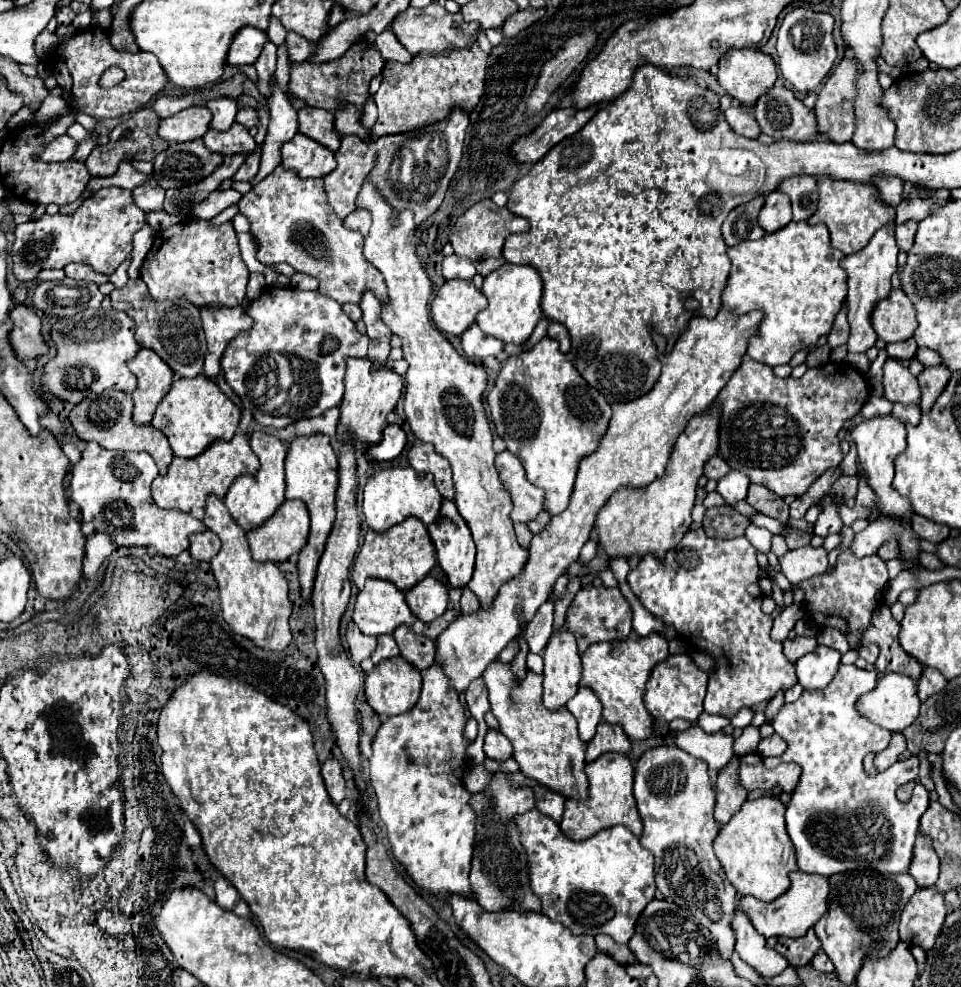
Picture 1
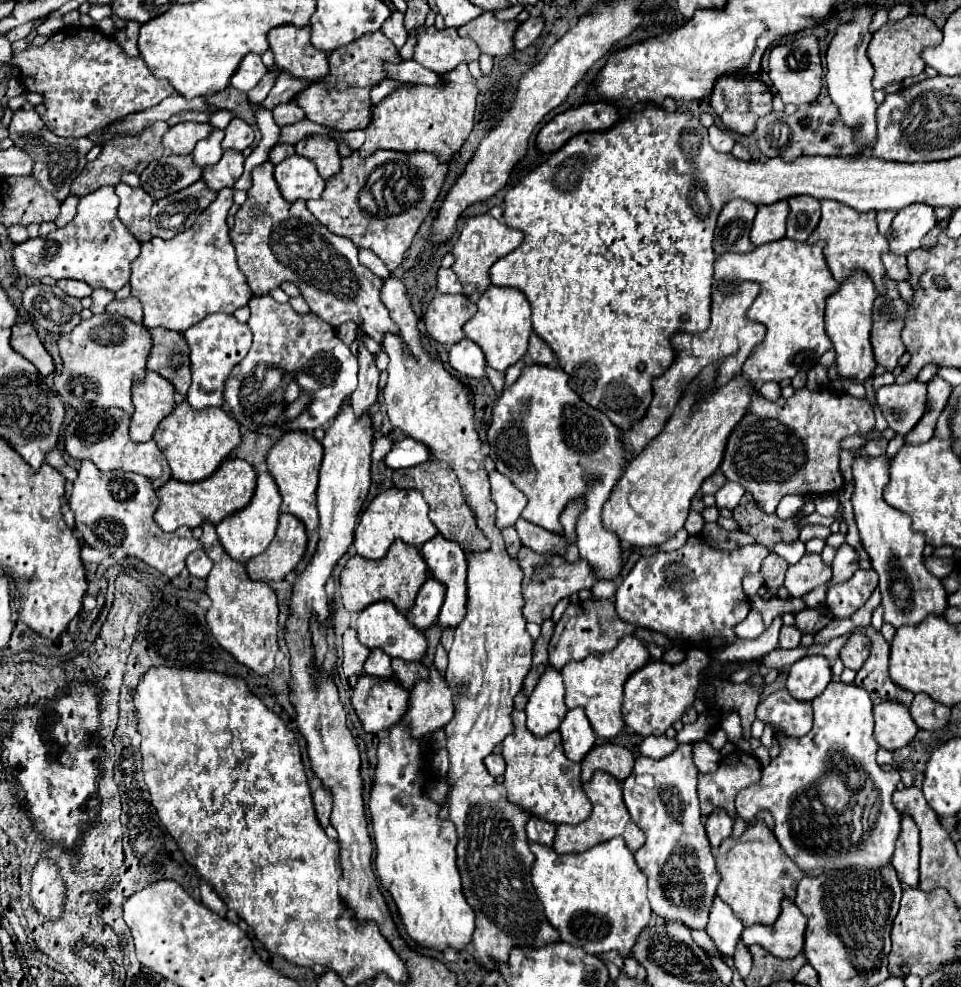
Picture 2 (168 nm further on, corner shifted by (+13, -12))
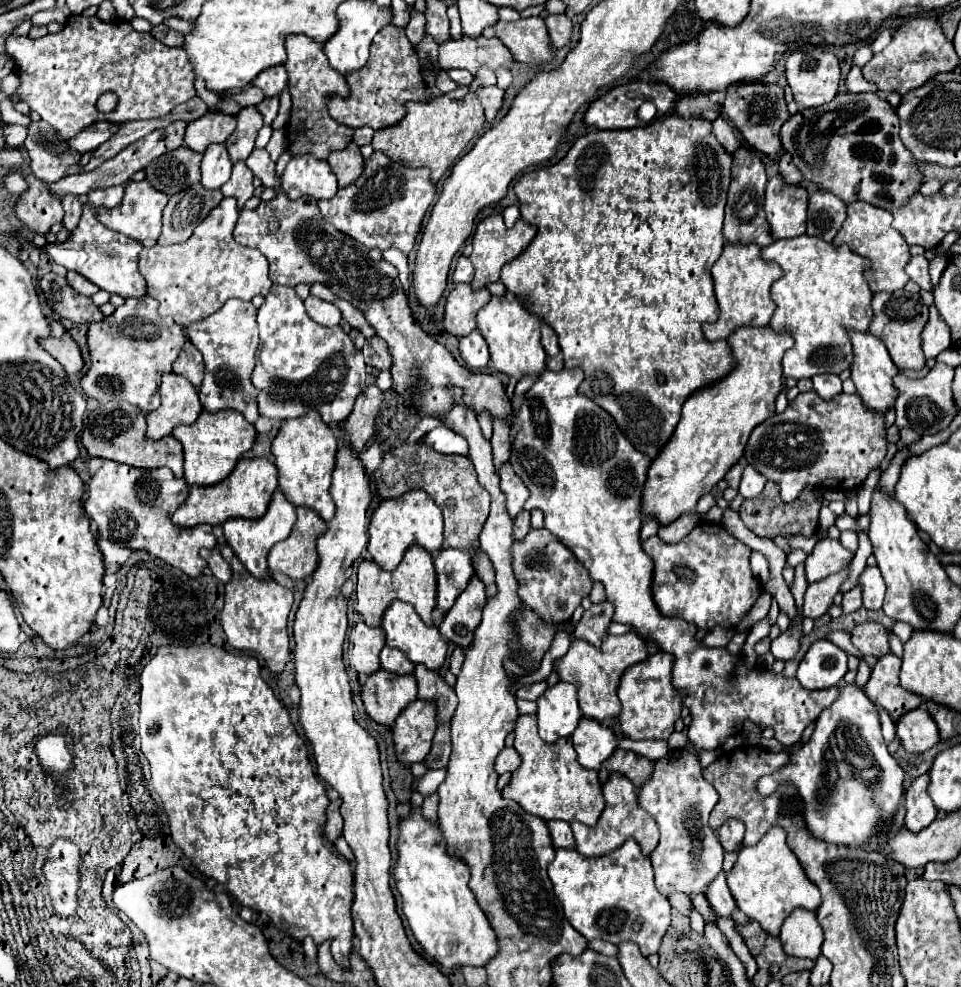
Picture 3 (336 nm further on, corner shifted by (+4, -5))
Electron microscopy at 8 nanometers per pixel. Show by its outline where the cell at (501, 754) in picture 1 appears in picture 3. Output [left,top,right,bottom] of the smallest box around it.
[495,748,521,774]

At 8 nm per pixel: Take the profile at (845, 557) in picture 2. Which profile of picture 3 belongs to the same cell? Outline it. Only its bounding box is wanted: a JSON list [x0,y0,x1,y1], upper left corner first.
[803,568,849,620]

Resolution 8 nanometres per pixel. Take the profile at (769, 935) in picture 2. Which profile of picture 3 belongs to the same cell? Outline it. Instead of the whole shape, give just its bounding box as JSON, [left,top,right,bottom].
[779,910,823,960]

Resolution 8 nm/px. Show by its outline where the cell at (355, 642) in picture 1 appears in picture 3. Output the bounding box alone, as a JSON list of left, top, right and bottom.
[349,622,385,674]

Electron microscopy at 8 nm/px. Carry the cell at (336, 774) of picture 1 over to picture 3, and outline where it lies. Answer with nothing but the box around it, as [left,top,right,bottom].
[325,802,343,842]

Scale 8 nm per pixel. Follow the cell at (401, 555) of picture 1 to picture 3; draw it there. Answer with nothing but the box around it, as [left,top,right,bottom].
[357,546,437,626]

